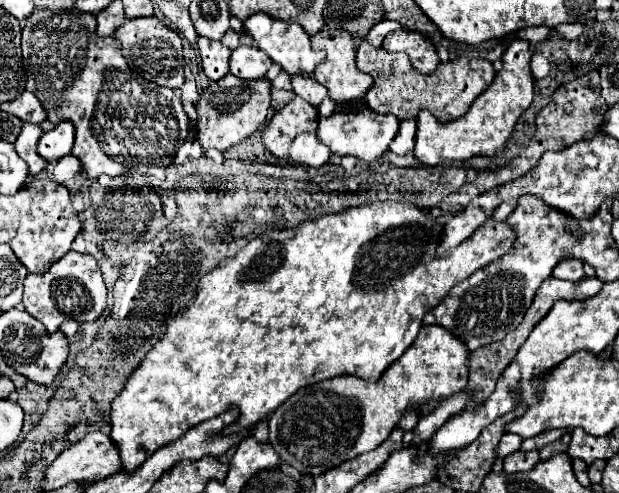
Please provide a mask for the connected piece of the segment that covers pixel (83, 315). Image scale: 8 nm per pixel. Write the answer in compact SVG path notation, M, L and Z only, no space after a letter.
M70 250L44 274L28 274L24 280L24 310L40 320L48 332L56 332L64 320L92 322L106 308L106 286L96 260L88 254Z

